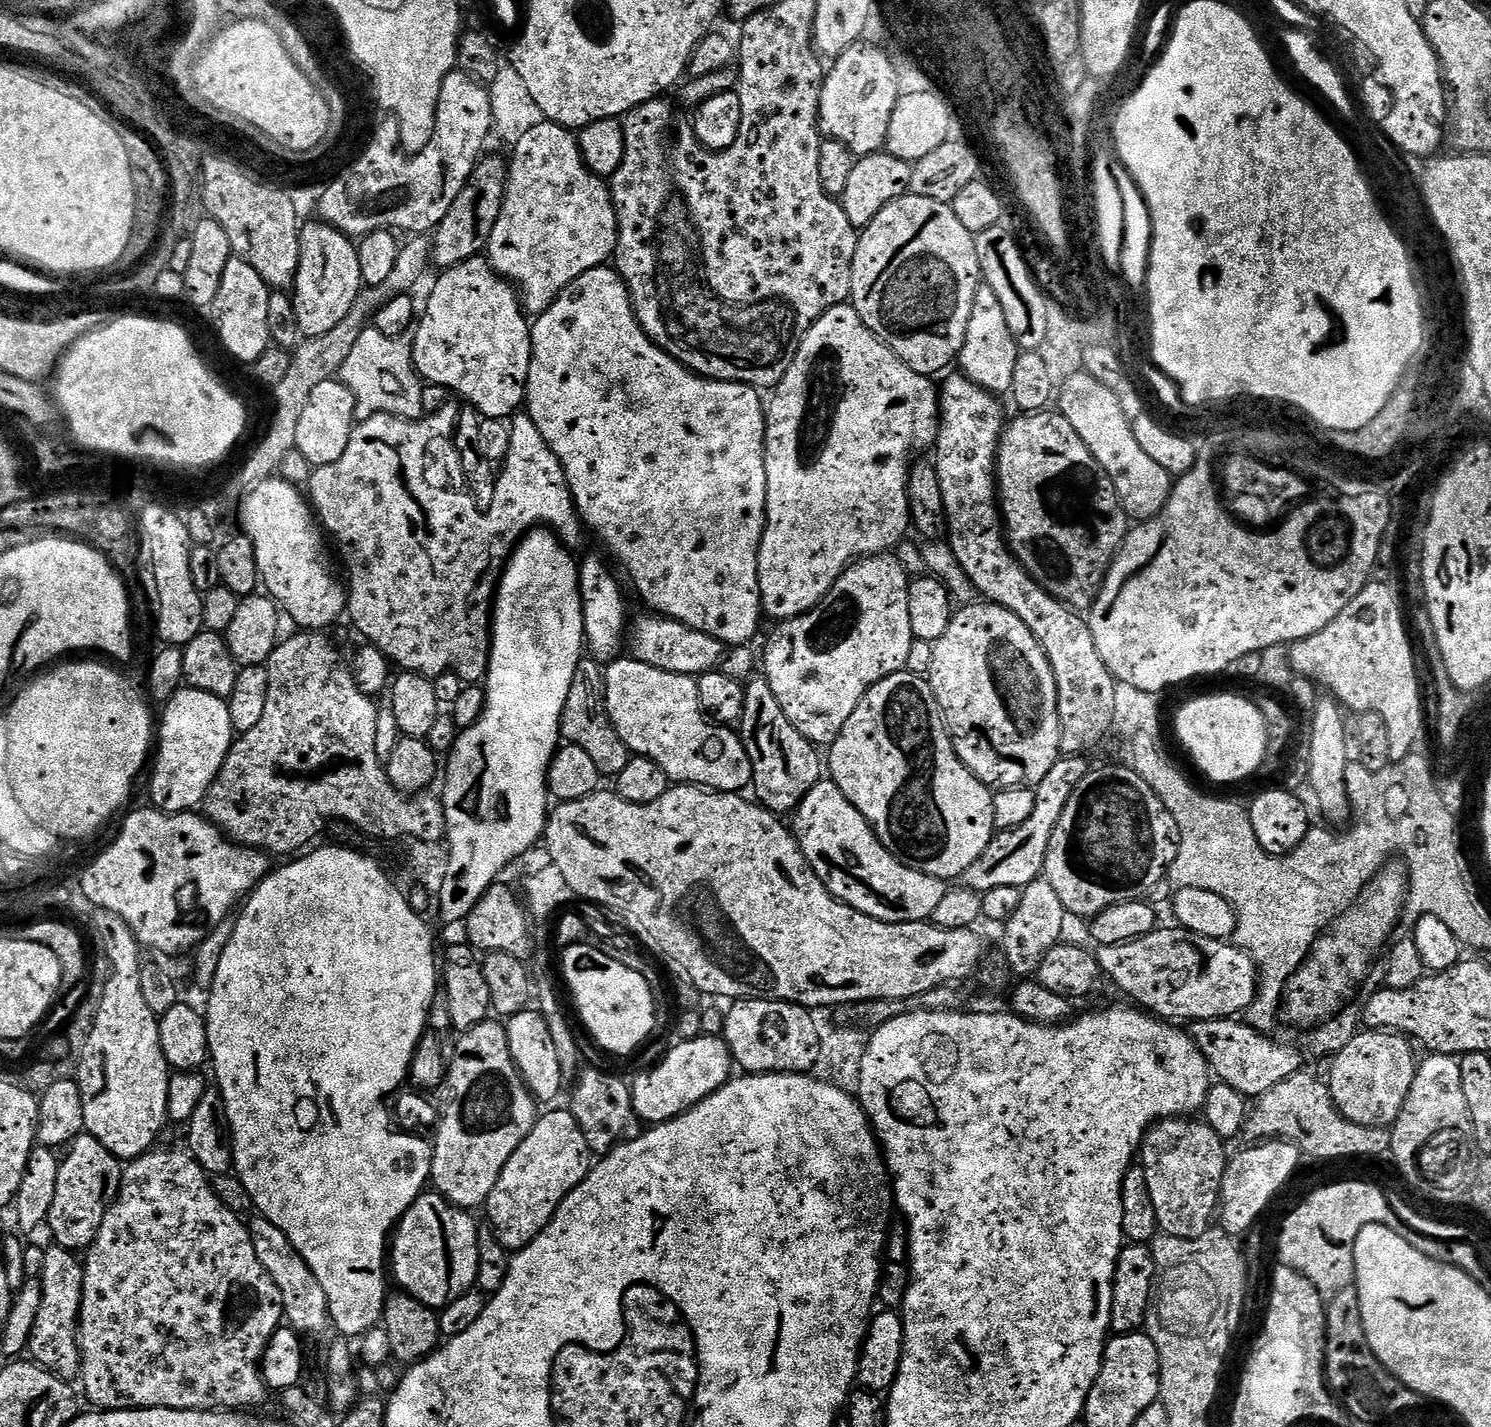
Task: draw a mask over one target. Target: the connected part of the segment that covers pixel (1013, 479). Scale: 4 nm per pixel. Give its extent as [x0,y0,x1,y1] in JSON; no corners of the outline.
[996,410,1130,613]

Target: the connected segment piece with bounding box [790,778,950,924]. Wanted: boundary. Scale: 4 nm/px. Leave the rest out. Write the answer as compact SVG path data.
M821 778L810 790L810 794L806 794L806 798L802 798L800 805L796 807L795 812L790 816L790 828L794 833L797 842L800 844L802 854L806 858L806 862L814 870L814 874L818 874L818 878L826 886L826 890L836 900L841 900L844 904L848 904L854 910L858 910L862 914L866 914L870 918L878 918L887 924L905 924L906 922L928 922L931 921L934 909L938 907L938 902L942 902L942 898L946 898L950 884L949 881L942 878L934 878L930 874L922 874L918 870L906 867L898 858L894 858L890 854L890 850L886 850L886 846L882 846L880 839L874 834L874 830L866 822L866 818L862 818L862 814L855 806L848 801L846 794L842 794L842 790L838 790L838 786L830 778Z

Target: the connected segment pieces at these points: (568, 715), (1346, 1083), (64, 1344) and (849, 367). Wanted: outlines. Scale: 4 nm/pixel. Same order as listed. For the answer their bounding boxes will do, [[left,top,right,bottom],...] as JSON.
[[560,658,630,778],[1326,1032,1418,1129],[30,1246,84,1378],[758,302,940,622]]

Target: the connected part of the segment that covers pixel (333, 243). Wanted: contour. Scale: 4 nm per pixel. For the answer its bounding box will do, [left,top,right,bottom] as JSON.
[291,222,362,337]

